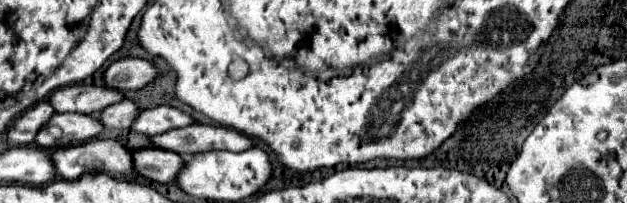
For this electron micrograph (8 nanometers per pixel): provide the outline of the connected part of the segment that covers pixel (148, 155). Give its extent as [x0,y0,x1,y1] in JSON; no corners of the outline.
[132,148,184,182]

